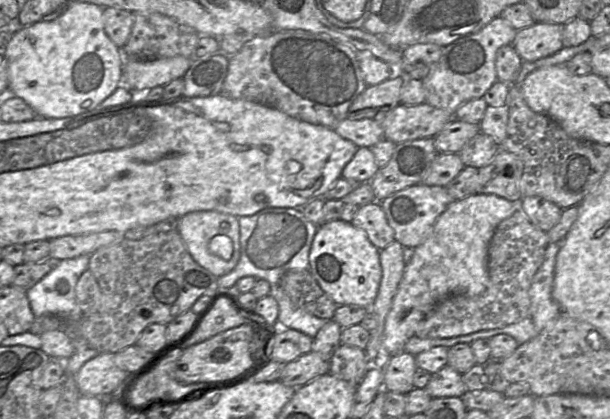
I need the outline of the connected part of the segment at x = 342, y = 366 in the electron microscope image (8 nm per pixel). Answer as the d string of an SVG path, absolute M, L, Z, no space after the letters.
M341 344L330 358L329 373L352 384L359 384L370 366L363 349Z

